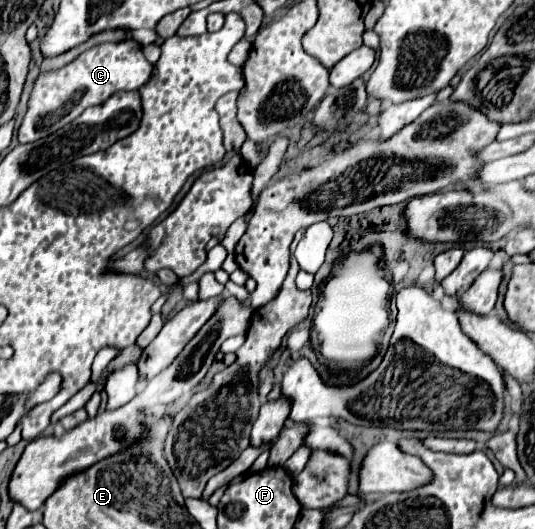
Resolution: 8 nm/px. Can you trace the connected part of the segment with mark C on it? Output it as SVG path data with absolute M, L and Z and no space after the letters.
M135 38L97 44L85 50L83 54L79 54L67 66L59 70L41 72L33 84L33 90L29 96L29 108L19 128L17 140L21 144L27 144L57 132L59 128L69 124L73 118L81 116L83 110L105 102L115 92L139 90L149 80L151 72L153 72L153 64L149 64L149 60L143 56L143 48Z

